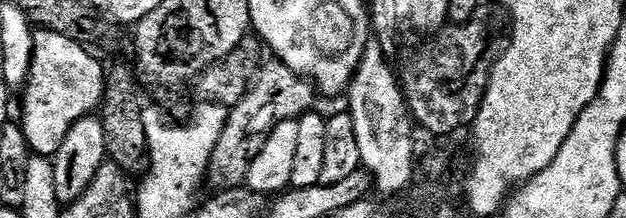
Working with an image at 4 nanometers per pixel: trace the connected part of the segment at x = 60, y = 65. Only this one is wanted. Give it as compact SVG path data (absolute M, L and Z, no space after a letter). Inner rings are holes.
M46 28L34 31L33 61L29 67L29 79L23 89L25 101L21 104L22 112L19 123L21 129L25 131L30 149L36 155L53 158L73 125L100 109L105 94L107 68L106 65L101 65L95 57L89 56L89 52L90 49L86 45L75 42L63 34L55 34Z

